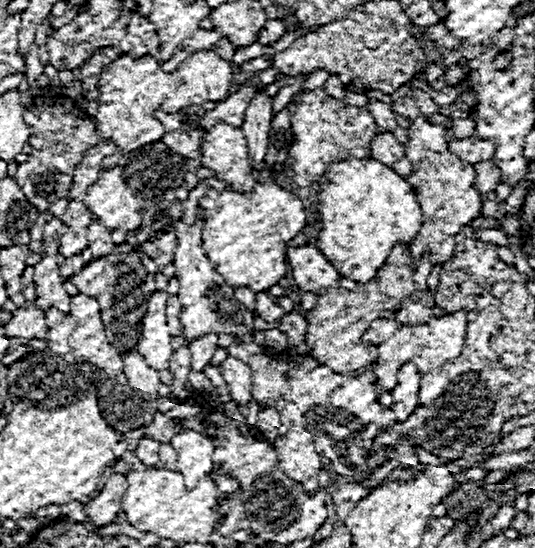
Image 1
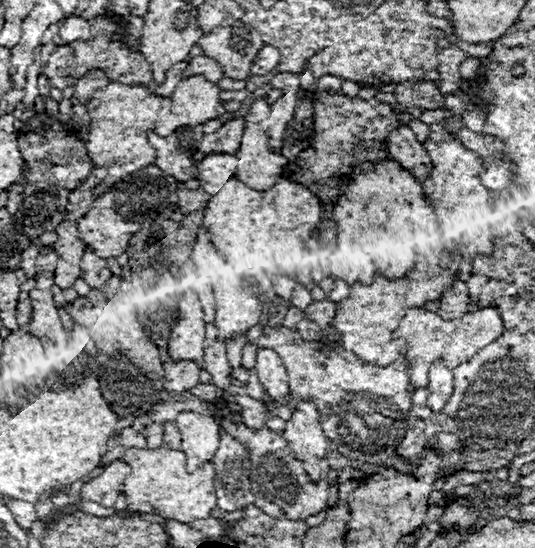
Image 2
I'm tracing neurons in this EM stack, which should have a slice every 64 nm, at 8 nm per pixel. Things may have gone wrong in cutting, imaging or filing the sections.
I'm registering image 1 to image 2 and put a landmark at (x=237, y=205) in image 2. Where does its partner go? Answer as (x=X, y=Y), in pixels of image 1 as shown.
(x=219, y=212)

